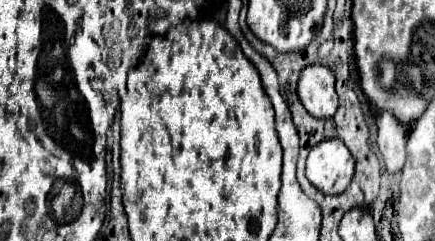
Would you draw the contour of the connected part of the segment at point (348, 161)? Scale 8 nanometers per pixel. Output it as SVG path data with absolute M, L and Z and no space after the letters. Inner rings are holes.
M325 139L307 157L307 179L323 195L339 195L355 175L355 159L339 139Z

